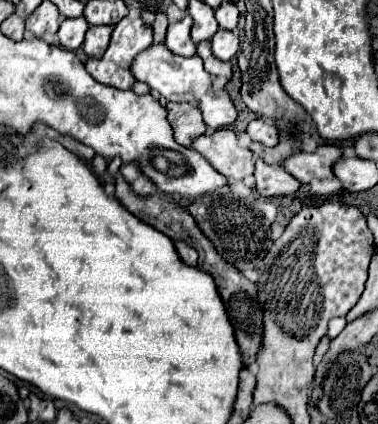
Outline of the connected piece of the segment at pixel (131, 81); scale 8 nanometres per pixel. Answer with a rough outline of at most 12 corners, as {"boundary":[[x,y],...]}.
{"boundary":[[121,19],[103,57],[85,69],[99,83],[133,89],[133,59],[151,47],[141,19]]}

